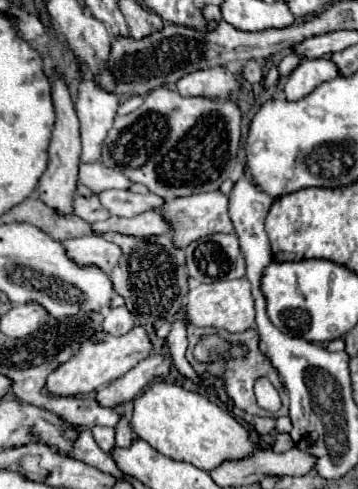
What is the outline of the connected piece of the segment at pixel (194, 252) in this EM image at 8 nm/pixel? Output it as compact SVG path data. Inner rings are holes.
M215 233L193 241L187 249L187 273L201 283L245 277L245 259L235 233Z

